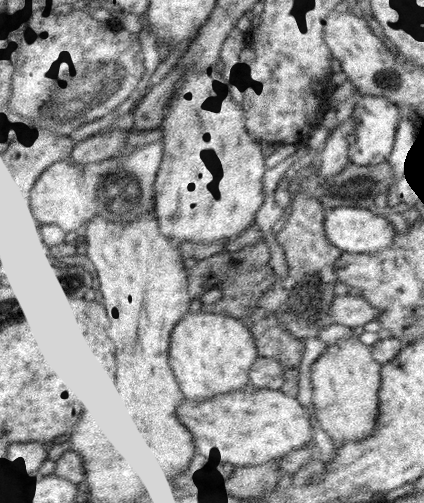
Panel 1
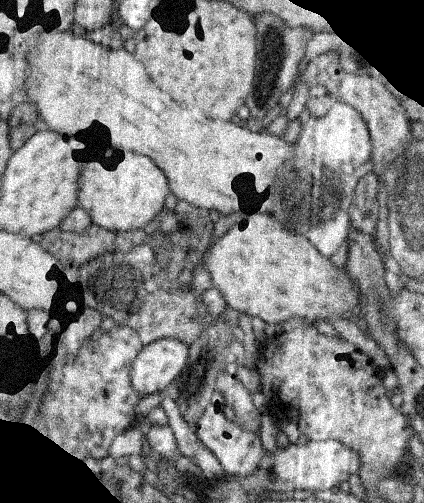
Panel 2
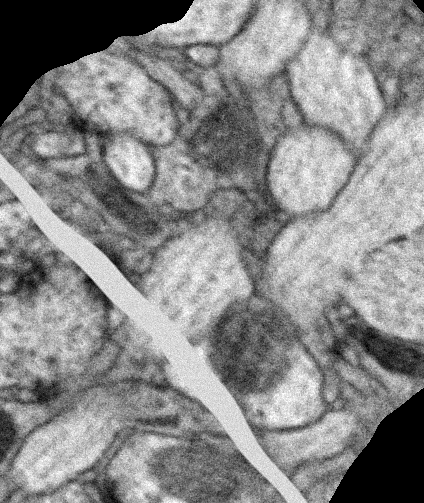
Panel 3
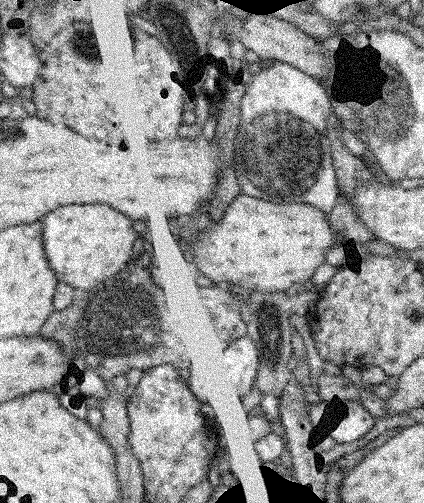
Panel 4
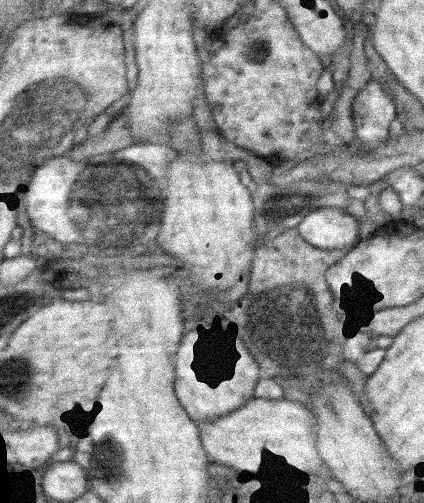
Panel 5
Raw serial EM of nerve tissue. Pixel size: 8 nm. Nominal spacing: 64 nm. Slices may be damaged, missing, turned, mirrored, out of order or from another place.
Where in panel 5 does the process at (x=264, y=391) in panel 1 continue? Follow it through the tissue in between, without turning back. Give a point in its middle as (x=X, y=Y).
(x=269, y=438)

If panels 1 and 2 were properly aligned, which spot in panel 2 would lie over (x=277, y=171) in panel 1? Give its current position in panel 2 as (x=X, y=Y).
(x=247, y=326)

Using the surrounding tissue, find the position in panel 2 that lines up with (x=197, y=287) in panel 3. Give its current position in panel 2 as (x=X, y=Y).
(x=262, y=265)

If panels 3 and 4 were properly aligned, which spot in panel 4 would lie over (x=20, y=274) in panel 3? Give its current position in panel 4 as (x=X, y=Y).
(x=358, y=371)

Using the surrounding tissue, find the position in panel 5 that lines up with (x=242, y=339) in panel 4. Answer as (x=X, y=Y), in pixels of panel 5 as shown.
(x=301, y=230)

